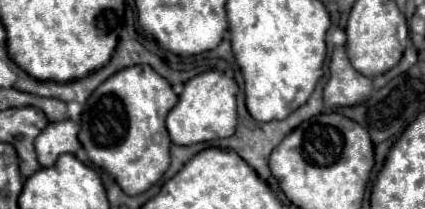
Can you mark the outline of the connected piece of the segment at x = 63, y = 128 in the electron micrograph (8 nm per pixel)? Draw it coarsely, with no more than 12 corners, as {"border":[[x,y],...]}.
{"border":[[58,121],[36,139],[42,167],[80,149],[78,123]]}

